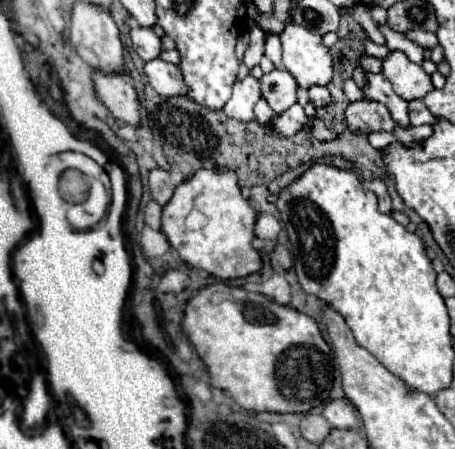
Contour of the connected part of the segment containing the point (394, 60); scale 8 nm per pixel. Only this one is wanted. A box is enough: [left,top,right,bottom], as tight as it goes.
[383,51,435,101]

